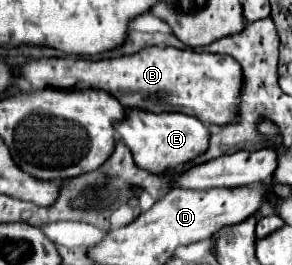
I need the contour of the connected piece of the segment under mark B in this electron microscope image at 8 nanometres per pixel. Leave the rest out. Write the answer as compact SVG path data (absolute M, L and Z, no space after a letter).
M146 47L140 53L124 55L116 59L72 59L52 57L40 61L28 61L18 67L18 77L24 77L32 89L102 89L114 95L128 111L142 109L152 113L184 113L202 123L230 125L238 119L240 95L244 87L242 67L234 57L198 53L192 49L176 47Z

